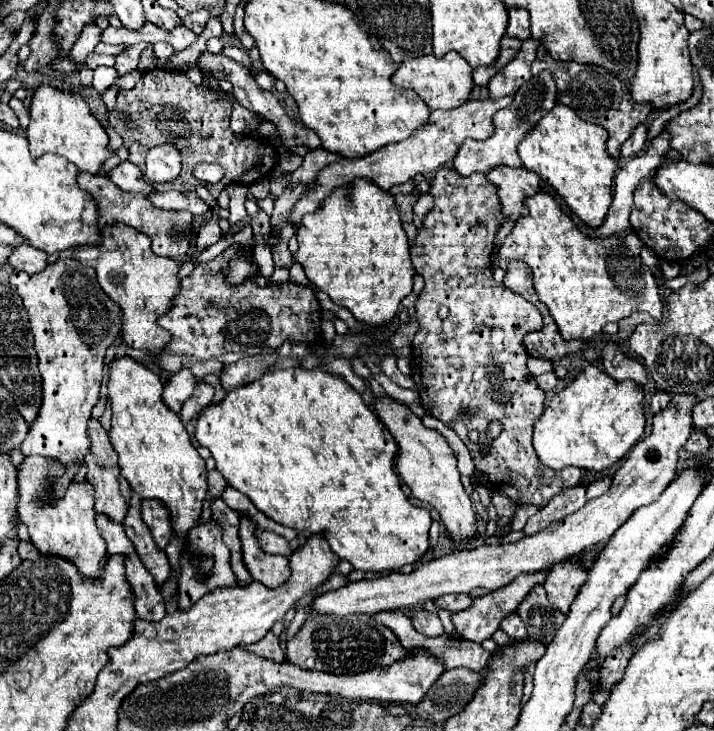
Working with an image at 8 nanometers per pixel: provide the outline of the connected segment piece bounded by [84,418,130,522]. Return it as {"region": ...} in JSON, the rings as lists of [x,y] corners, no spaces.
{"region":[[[90,418],[88,434],[90,434],[92,446],[90,446],[90,454],[84,458],[84,462],[86,462],[86,466],[88,466],[86,480],[94,486],[96,512],[104,512],[104,514],[108,514],[112,520],[122,522],[124,516],[126,516],[126,510],[128,510],[130,486],[128,486],[128,482],[124,480],[124,476],[120,474],[118,456],[116,456],[116,452],[112,450],[112,444],[110,444],[110,440],[108,440],[108,434],[106,434],[106,430],[102,428],[102,424],[100,424],[98,418]]]}

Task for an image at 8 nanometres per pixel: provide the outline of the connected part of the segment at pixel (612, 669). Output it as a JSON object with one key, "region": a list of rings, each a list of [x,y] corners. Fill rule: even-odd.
{"region":[[[624,644],[624,648],[618,648],[614,654],[610,654],[602,666],[602,692],[596,692],[594,694],[594,702],[598,704],[604,704],[608,700],[608,690],[622,680],[622,674],[626,670],[626,664],[628,660],[632,658],[634,654],[634,648],[632,644]]]}

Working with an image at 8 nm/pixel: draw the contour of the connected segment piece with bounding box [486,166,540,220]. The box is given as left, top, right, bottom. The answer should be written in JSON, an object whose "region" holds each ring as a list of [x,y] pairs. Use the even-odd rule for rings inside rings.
{"region":[[[492,168],[492,172],[486,174],[490,182],[498,186],[498,196],[502,202],[502,214],[504,218],[518,220],[526,214],[524,198],[532,196],[540,188],[540,176],[536,172],[528,172],[528,168]]]}

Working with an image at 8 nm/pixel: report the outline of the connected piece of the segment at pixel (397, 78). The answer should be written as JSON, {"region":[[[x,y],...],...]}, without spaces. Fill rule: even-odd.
{"region":[[[448,52],[442,58],[436,56],[418,56],[412,60],[404,60],[404,64],[398,66],[398,70],[392,74],[392,82],[402,88],[412,88],[422,96],[422,100],[432,108],[456,108],[466,102],[470,96],[474,84],[472,84],[472,66],[458,54]]]}

